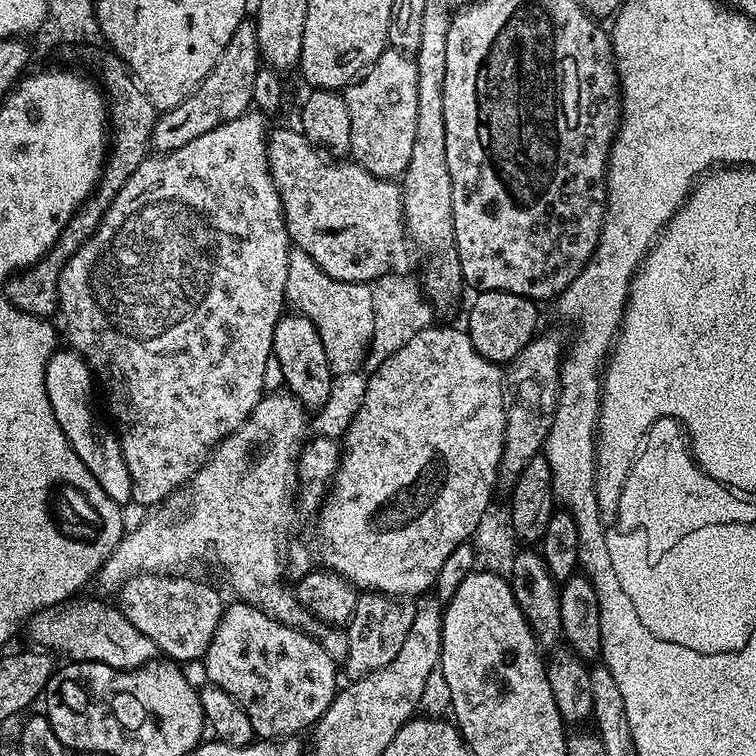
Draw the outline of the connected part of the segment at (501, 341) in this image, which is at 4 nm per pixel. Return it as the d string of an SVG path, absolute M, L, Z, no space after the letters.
M480 292L468 312L466 331L474 350L493 364L507 365L537 335L540 312L537 301L509 292Z

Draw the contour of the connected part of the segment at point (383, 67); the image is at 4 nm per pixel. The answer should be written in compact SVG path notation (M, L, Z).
M391 46L359 78L343 89L342 95L350 110L350 146L348 152L358 166L383 180L403 177L408 168L410 154L414 154L414 126L418 122L418 70L409 53Z

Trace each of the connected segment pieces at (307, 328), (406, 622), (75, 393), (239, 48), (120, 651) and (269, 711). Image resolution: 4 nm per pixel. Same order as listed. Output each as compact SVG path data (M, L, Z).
M299 314L281 315L274 326L272 354L274 364L280 367L280 376L284 379L283 387L287 389L299 404L308 410L319 410L330 395L330 386L334 373L328 364L324 343L320 332L310 318Z
M370 591L357 595L354 614L346 625L350 650L342 668L343 671L348 671L347 679L364 680L370 674L382 670L382 666L390 666L390 662L398 658L398 650L402 650L402 642L406 642L410 634L415 613L415 603L408 598L386 596L383 592Z
M71 350L53 352L48 359L44 381L54 418L58 426L62 426L62 434L66 434L74 454L82 458L82 466L86 466L86 470L94 474L94 482L98 482L98 486L106 490L106 494L115 504L127 505L126 502L132 500L130 470L126 470L126 458L120 449L117 433L111 432L96 413L96 396L92 393L94 377L84 357Z
M246 16L230 36L230 41L222 50L210 74L199 84L194 94L157 117L152 131L152 148L160 154L173 152L189 142L194 142L199 135L216 129L220 124L243 116L253 105L254 83L261 67L257 24L253 17Z
M80 600L65 602L52 608L43 608L41 612L29 616L26 621L28 636L33 645L53 654L61 652L72 662L91 662L105 664L111 668L120 668L130 672L151 665L158 653L154 642L138 630L122 613L115 603L103 604L100 600Z
M243 602L229 603L225 607L222 618L218 622L218 630L206 650L202 661L204 672L208 675L207 683L213 688L226 690L246 715L250 718L250 726L254 726L256 736L260 740L282 740L296 738L311 729L326 714L338 691L336 672L338 666L322 650L319 639L313 638L307 632L286 626L274 618L270 618L253 604Z

